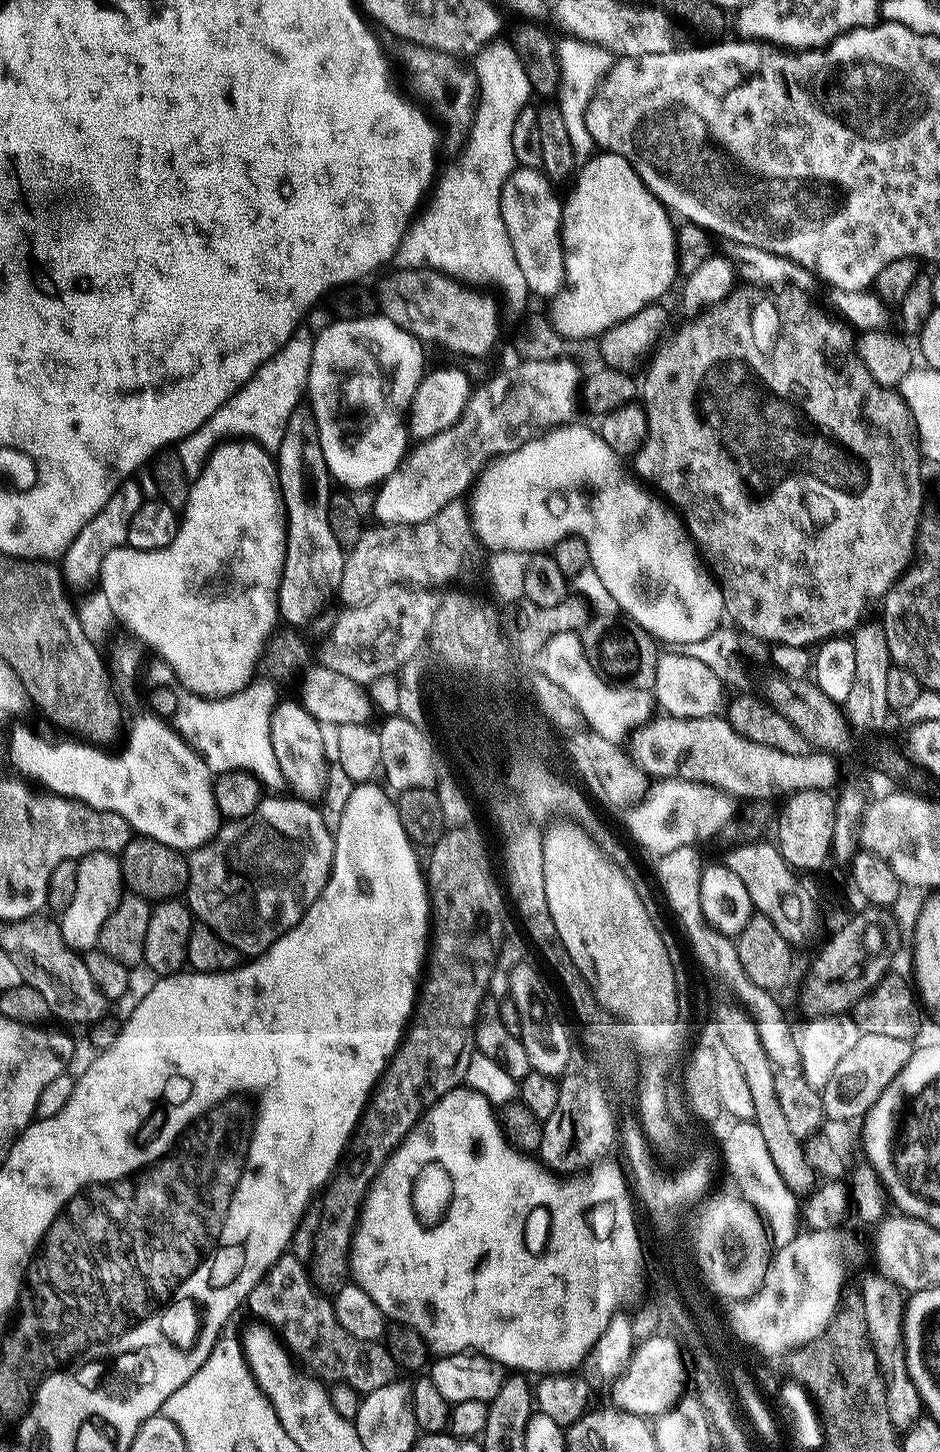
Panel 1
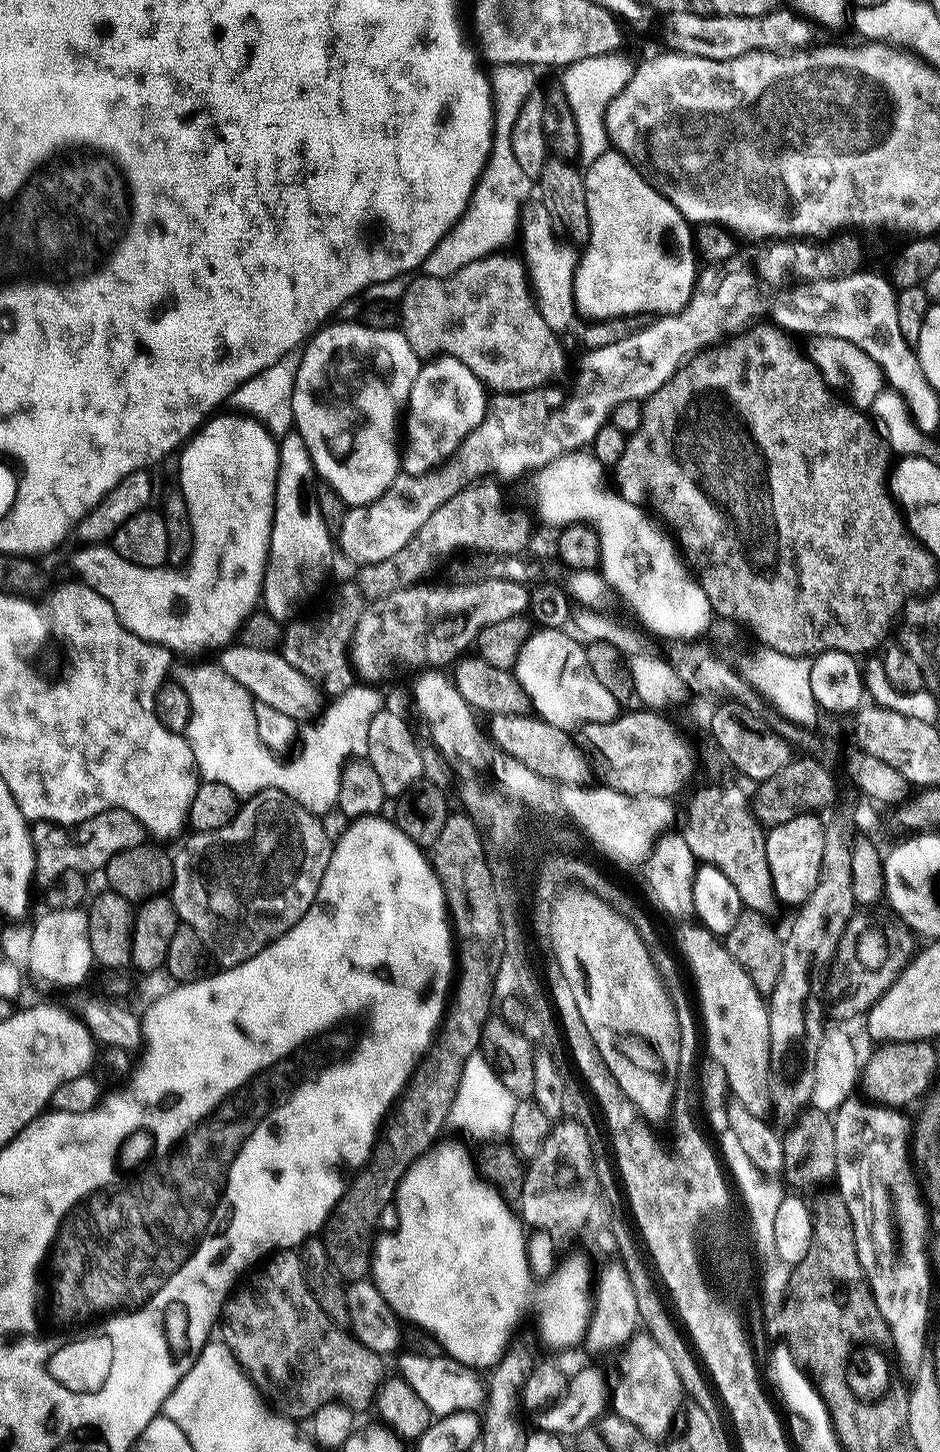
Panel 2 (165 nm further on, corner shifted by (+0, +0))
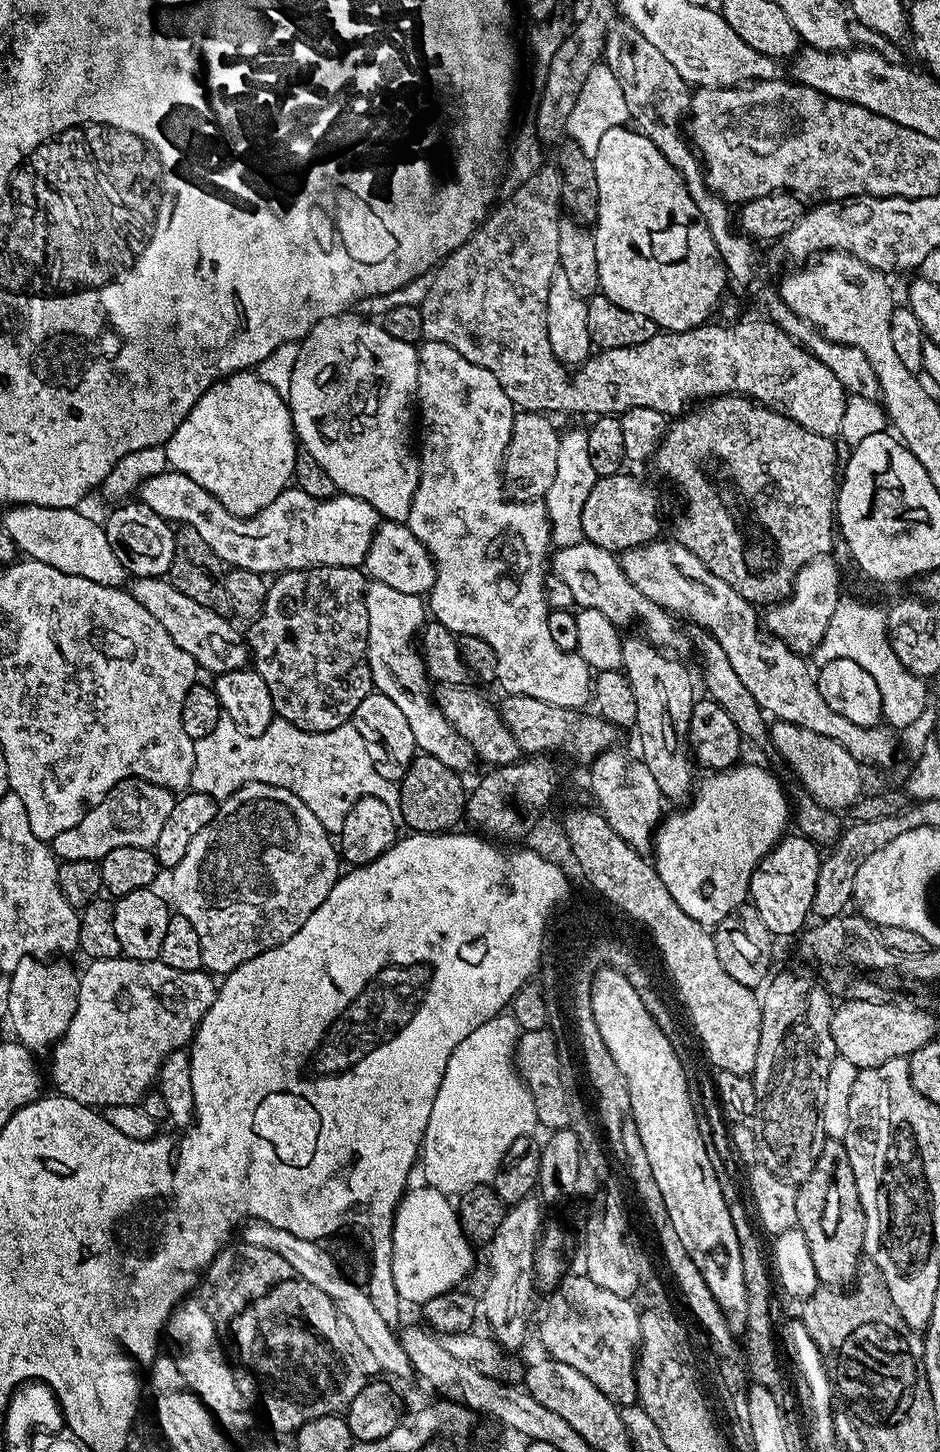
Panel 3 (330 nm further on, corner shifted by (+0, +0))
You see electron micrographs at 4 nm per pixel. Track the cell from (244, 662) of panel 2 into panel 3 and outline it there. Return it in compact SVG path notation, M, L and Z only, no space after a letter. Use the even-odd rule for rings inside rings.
M137 577L132 584L130 593L133 599L152 614L183 653L194 658L201 671L206 670L210 676L228 675L247 665L250 658L247 645L241 641L241 633L239 636L237 630L220 616L221 613L191 601L186 595L175 591L163 577Z

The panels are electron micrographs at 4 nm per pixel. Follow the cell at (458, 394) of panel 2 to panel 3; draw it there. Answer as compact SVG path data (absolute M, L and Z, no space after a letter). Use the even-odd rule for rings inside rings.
M424 340L419 345L418 355L420 358L418 362L418 424L419 427L420 424L424 427L424 437L420 440L420 448L418 440L420 481L406 523L414 534L414 538L418 538L418 542L427 550L429 556L432 557L432 563L436 565L436 581L432 583L432 591L426 596L427 611L430 613L431 619L446 626L446 630L455 632L457 637L477 636L490 646L490 650L494 650L496 680L505 688L503 690L505 693L526 698L538 698L538 702L553 704L555 708L583 709L589 703L593 681L588 663L578 654L558 650L558 646L554 646L554 642L550 639L550 630L546 627L546 618L550 609L544 587L546 584L546 561L550 556L552 534L548 517L545 516L545 507L540 502L517 502L512 498L504 500L506 484L502 479L502 469L504 455L510 443L514 406L510 402L510 398L506 398L506 390L502 390L502 386L498 386L498 378L494 378L494 374L490 374L490 370L486 370L482 366L474 366L474 362L462 358L462 354L458 354L458 350L454 350L454 346L446 346L446 342ZM504 580L520 580L521 588L511 596L510 593L504 592Z

